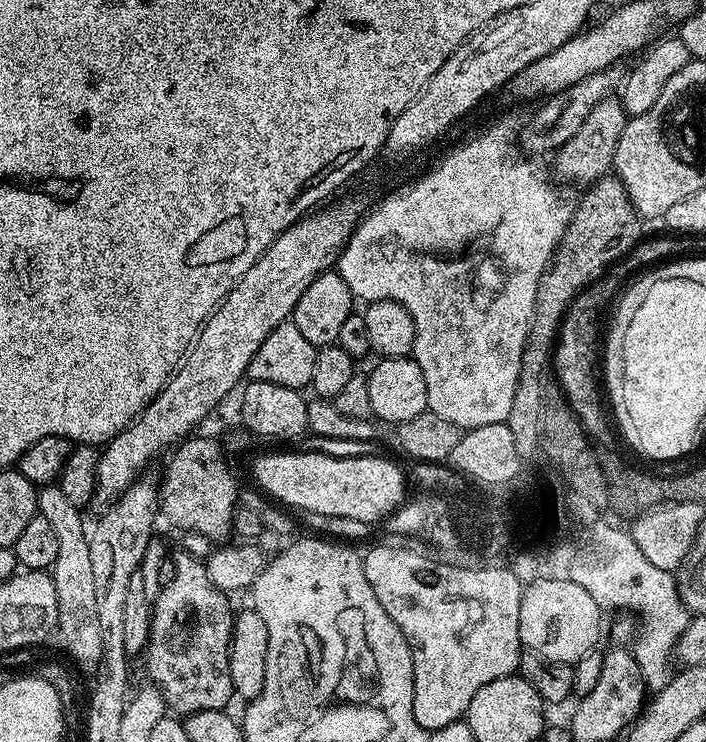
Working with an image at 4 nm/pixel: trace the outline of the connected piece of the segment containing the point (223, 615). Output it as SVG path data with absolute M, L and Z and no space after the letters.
M177 551L174 559L176 569L170 583L163 585L156 601L152 603L152 625L148 635L148 676L153 685L164 696L165 705L173 713L187 714L198 710L224 710L229 706L228 699L233 699L230 680L230 646L232 645L232 622L234 607L229 593L223 592L208 573L204 560L191 556L189 552Z

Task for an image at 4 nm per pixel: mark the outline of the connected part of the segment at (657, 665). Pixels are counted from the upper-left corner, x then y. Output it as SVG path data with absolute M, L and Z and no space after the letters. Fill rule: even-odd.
M626 532L612 548L608 556L608 564L602 570L594 572L588 580L584 580L584 590L589 591L590 598L598 603L601 610L640 611L640 632L634 637L634 655L640 667L645 685L653 693L663 690L669 682L668 667L674 664L676 643L682 638L690 619L688 608L680 601L680 591L676 588L675 575L654 566L642 554L633 536ZM644 619L644 620L643 620Z

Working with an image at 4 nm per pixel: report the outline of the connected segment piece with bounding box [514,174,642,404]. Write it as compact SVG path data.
M615 175L600 177L585 192L588 193L575 205L572 221L552 256L552 263L540 276L528 341L522 354L518 386L514 390L514 404L518 404L518 400L522 402L528 396L530 388L538 386L544 380L560 386L556 380L556 371L552 368L552 350L556 347L556 333L560 331L564 311L571 306L574 297L585 291L607 268L623 261L625 254L641 239L641 217L632 209L624 185Z

